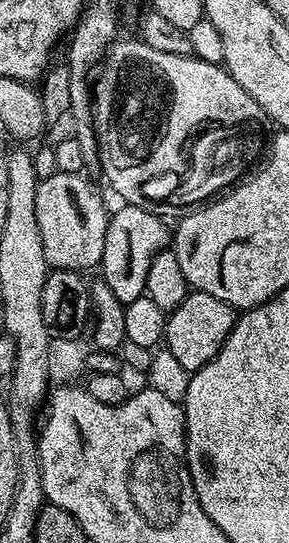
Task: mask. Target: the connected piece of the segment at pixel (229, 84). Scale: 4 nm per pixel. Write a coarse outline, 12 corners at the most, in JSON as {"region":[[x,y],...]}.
{"region":[[109,46],[91,92],[122,202],[201,121],[266,117],[221,65]]}

